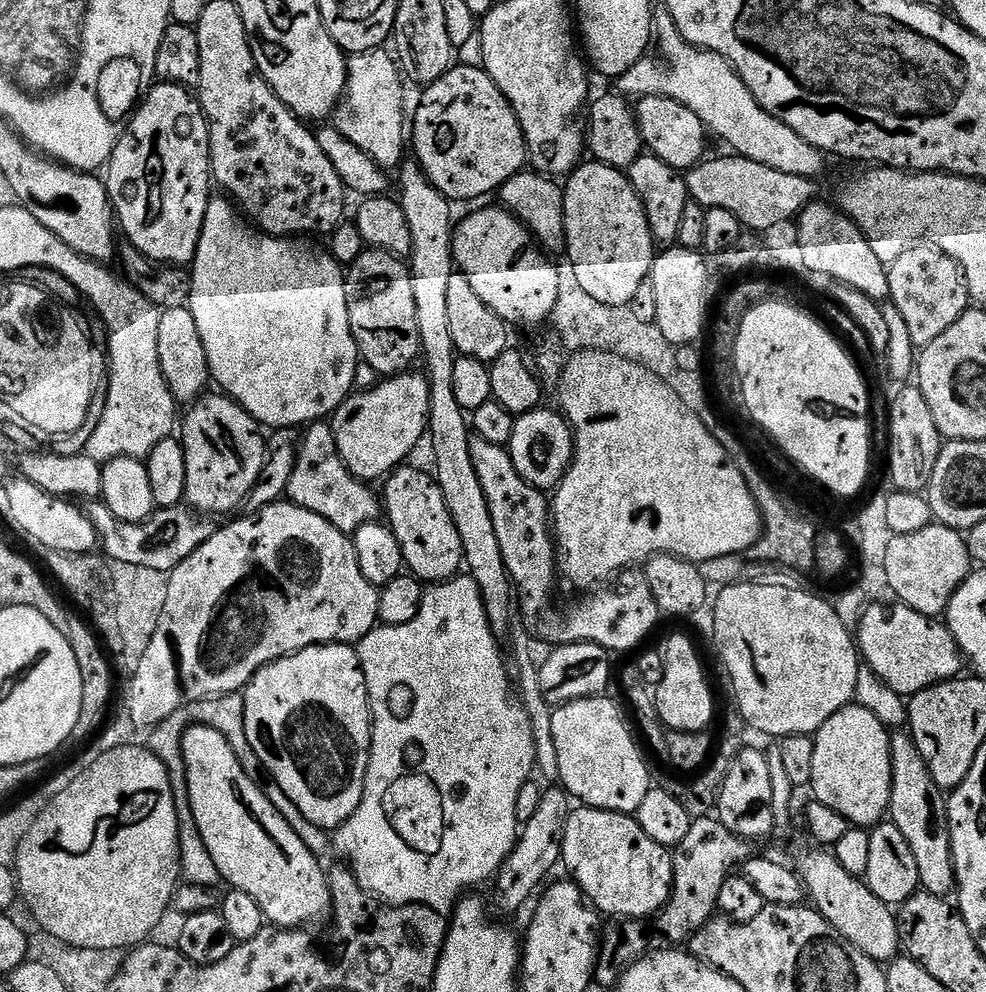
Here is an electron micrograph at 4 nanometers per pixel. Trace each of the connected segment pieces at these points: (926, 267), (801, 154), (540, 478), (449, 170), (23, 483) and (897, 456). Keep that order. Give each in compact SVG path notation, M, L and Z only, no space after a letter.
M913 245L903 252L902 256L895 260L888 268L888 291L891 303L898 306L898 310L909 327L910 338L913 339L917 349L922 350L935 338L944 334L966 312L970 306L968 284L965 282L964 273L957 266L956 260L951 259L945 252L931 245Z
M660 10L654 16L654 36L660 40L660 52L668 60L639 60L630 70L619 73L615 81L615 91L625 98L643 98L645 96L665 96L674 102L682 102L686 110L694 110L702 118L705 129L713 137L725 140L731 151L754 162L780 170L784 174L819 177L824 168L825 153L816 148L806 138L794 134L778 118L774 118L750 94L746 82L730 66L726 58L705 48L695 48L687 44L666 10Z
M547 406L535 408L516 417L514 434L507 446L518 474L527 484L541 490L555 490L572 464L572 454L576 451L576 442L572 438L572 427L559 411L551 412Z
M462 62L448 69L446 74L442 74L442 78L438 78L433 84L427 85L423 89L424 92L420 96L420 105L416 108L416 117L410 120L410 148L416 151L414 156L415 163L420 165L420 169L426 174L426 178L432 185L439 190L442 195L448 197L449 201L454 200L470 200L488 198L488 195L499 193L499 190L506 181L514 178L518 173L525 171L528 164L528 147L526 146L526 138L522 134L522 126L518 122L518 118L514 114L514 110L510 106L510 102L502 94L502 90L498 90L498 86L494 86L494 82L488 77L488 73L483 67L471 68Z
M9 479L6 484L6 488L8 488L8 512L12 515L13 522L26 535L33 536L44 547L44 550L88 554L97 547L96 527L89 522L87 515L81 509L80 512L76 509L79 507L75 503L46 494L29 480L15 479Z
M919 386L904 388L893 398L892 405L888 408L888 436L892 439L888 444L888 468L892 471L892 488L897 492L923 493L934 474L934 466L938 466L942 437L934 422L934 414L930 414L930 405Z

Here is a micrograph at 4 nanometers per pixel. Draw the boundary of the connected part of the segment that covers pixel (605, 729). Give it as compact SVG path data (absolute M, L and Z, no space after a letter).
M607 695L591 696L585 700L575 700L559 705L552 714L552 733L554 750L558 750L559 783L569 797L575 798L581 805L590 808L605 808L611 812L634 814L642 806L650 787L648 775L649 761L644 760L620 708Z

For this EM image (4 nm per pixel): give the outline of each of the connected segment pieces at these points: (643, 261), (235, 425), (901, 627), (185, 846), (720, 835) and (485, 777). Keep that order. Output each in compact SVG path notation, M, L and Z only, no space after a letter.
M584 162L567 177L564 190L564 221L566 222L566 260L574 266L578 286L598 302L619 308L631 305L638 286L652 275L652 264L658 255L658 245L650 234L650 222L646 222L646 210L619 168L599 162Z
M205 394L183 413L187 507L200 514L232 512L255 490L266 459L266 436L242 405L223 394Z
M891 603L872 604L864 611L859 628L855 629L854 639L866 667L874 670L890 690L905 698L916 696L944 680L957 679L966 661L947 623L923 616L902 603L892 607Z
M225 692L222 696L214 696L207 700L193 700L185 703L183 708L170 714L162 723L151 729L146 736L146 747L156 755L166 766L170 774L170 786L174 790L174 806L178 810L178 842L180 843L180 875L184 884L194 886L220 888L222 881L210 854L206 850L206 842L202 842L202 834L194 822L194 814L190 810L190 794L186 782L186 762L184 751L180 749L180 741L191 724L205 723L210 718L214 730L223 732L228 737L230 746L242 750L242 759L249 773L256 774L261 771L258 754L254 754L254 746L250 746L250 738L246 738L246 722L244 721L244 698L240 692Z
M709 814L700 820L693 820L686 838L676 845L672 852L672 897L668 904L658 913L660 932L672 946L684 946L692 935L706 922L710 922L718 912L718 894L722 886L754 855L754 844L743 840L738 834L726 830L726 826L715 815Z
M461 574L455 576L452 580L446 580L443 584L433 584L427 589L422 598L422 606L420 613L414 618L414 622L406 622L402 626L377 626L373 628L370 634L366 634L358 641L358 651L360 653L360 665L364 671L366 678L366 690L368 691L368 705L372 707L372 748L368 751L368 769L366 770L366 782L364 783L364 793L362 794L362 802L358 806L358 810L354 810L354 814L350 814L347 822L340 825L334 832L334 844L340 852L345 856L347 867L351 868L352 873L358 878L358 882L365 890L376 896L379 900L393 906L423 906L425 908L433 908L434 911L442 913L445 918L451 917L456 911L457 904L460 903L466 890L472 890L475 884L480 884L483 880L491 881L493 877L500 871L500 867L508 861L508 856L516 847L518 839L518 825L516 823L516 807L518 806L518 794L522 790L522 786L528 780L533 779L534 769L536 768L536 743L534 742L534 734L532 733L532 723L528 717L528 711L524 708L523 699L518 695L517 689L514 687L514 680L508 677L508 668L504 665L504 656L500 653L498 645L498 637L493 634L490 622L486 618L486 606L482 602L482 594L478 590L478 582L474 582L471 575Z

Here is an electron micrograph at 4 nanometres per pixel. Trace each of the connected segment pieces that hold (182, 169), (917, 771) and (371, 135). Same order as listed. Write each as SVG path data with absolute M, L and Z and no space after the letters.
M153 83L132 113L118 146L112 151L106 165L107 172L108 197L112 199L112 211L123 235L124 232L128 235L127 243L158 264L191 265L196 258L210 199L208 184L213 183L208 123L199 99L180 84Z
M896 730L891 733L892 738L892 798L888 811L890 823L902 830L906 842L910 842L910 850L914 853L914 862L918 862L918 874L920 875L920 888L935 896L947 897L956 886L956 871L954 870L954 858L952 857L952 843L950 842L950 830L948 829L948 801L945 793L934 782L930 770L926 766L926 758L918 750L911 735L904 730Z
M388 50L361 52L348 60L348 86L336 105L334 126L358 150L370 154L385 170L399 169L406 152L406 116L404 120L404 84L399 63Z

